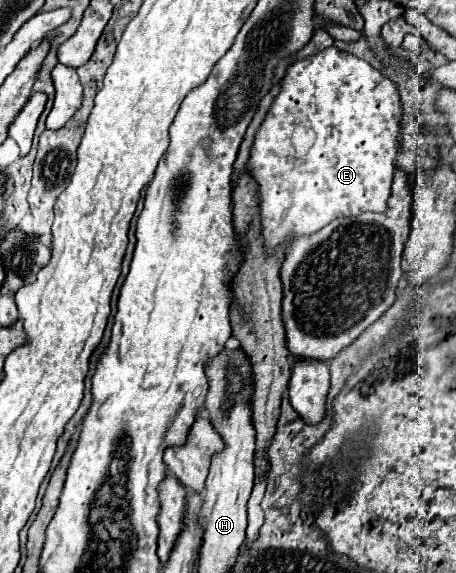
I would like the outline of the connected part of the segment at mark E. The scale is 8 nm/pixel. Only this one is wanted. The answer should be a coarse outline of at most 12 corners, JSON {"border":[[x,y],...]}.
{"border":[[334,45],[250,149],[264,255],[384,211],[398,85]]}

